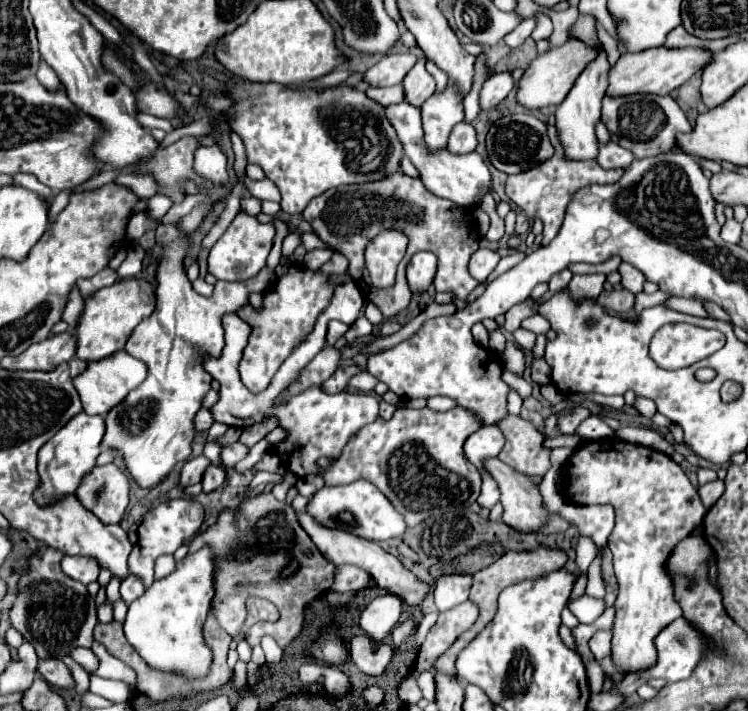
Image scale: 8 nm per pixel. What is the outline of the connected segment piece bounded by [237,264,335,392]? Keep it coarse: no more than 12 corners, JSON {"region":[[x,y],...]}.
{"region":[[289,266],[251,326],[239,364],[251,392],[267,388],[313,330],[335,286],[329,274]]}

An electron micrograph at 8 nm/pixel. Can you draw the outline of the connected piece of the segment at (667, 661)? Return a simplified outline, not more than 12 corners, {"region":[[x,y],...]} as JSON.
{"region":[[685,620],[655,640],[657,664],[645,676],[685,680],[707,640]]}

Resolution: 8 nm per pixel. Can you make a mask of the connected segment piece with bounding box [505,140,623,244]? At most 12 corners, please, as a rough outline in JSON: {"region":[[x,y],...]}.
{"region":[[553,158],[507,176],[505,194],[543,222],[549,244],[583,184],[613,184],[623,170]]}

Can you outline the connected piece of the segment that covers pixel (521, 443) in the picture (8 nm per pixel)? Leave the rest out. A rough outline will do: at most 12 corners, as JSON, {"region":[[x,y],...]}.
{"region":[[519,416],[499,428],[499,458],[527,476],[551,468],[545,436]]}

